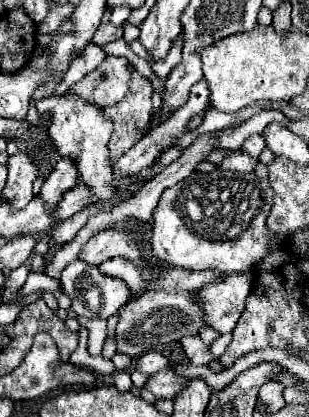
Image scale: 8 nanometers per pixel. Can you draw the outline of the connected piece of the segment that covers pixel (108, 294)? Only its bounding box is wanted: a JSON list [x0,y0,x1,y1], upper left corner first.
[60,260,128,320]

